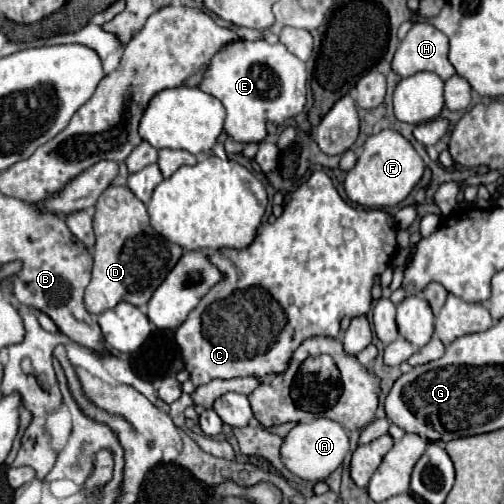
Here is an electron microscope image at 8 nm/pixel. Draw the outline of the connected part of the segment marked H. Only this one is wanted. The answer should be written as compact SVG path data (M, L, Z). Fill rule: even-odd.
M417 22L399 44L391 66L403 78L429 70L443 80L449 80L455 74L455 68L447 60L447 50L447 36L443 32L429 22Z

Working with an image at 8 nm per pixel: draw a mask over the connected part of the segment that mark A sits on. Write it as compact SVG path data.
M317 418L313 422L297 424L281 444L281 460L283 464L299 478L319 482L325 480L331 472L335 472L349 452L349 438L347 432L339 422L329 418Z

